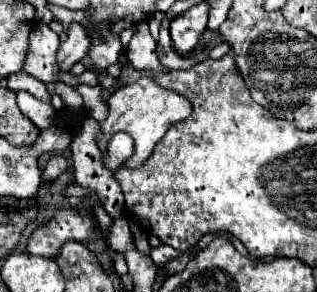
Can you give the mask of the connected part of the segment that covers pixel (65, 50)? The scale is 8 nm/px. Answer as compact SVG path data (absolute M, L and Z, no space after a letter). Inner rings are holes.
M71 23L67 39L59 45L57 51L57 65L61 67L61 71L69 71L77 61L81 61L87 55L87 47L87 33L83 31L83 27L79 27L79 23Z

